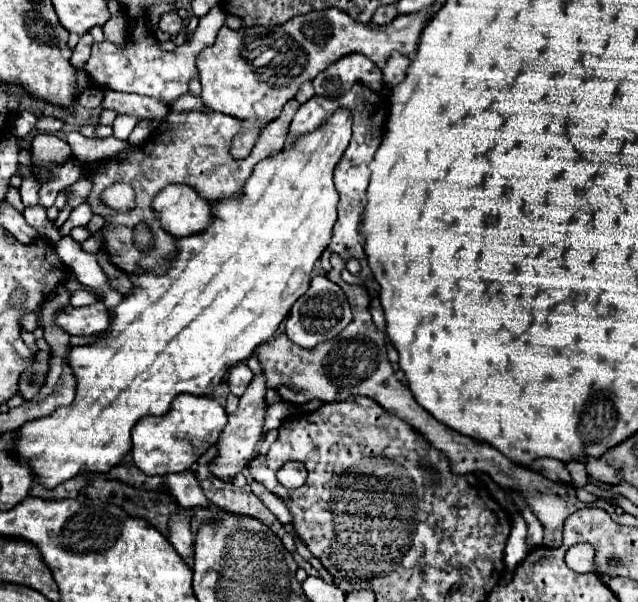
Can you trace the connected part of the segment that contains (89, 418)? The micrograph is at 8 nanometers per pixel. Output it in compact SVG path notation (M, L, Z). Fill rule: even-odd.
M336 110L334 116L330 116L318 130L304 134L296 146L292 144L290 148L282 150L280 154L262 160L254 170L252 176L248 178L246 186L244 186L244 198L240 200L226 200L226 202L214 202L212 204L212 214L214 220L210 224L208 230L188 236L188 238L180 238L178 240L178 258L172 264L172 268L166 274L154 274L154 272L144 272L140 276L132 276L132 282L136 284L136 290L128 296L124 296L124 300L112 310L112 326L110 332L106 336L106 340L88 344L88 346L76 346L70 350L68 354L68 362L76 374L78 380L78 388L76 388L76 398L70 406L60 406L56 408L50 416L46 418L38 418L32 422L26 422L24 426L20 426L20 440L16 446L16 454L20 460L28 460L32 466L34 476L38 476L40 484L44 484L46 488L54 488L56 484L74 478L78 472L82 470L92 470L92 472L108 472L110 468L114 468L122 456L126 452L130 452L132 442L130 442L130 430L132 426L144 418L144 416L162 416L170 410L170 404L176 396L180 394L196 394L196 396L208 396L212 394L212 390L224 380L224 374L236 366L238 362L246 360L260 344L264 344L268 338L272 338L272 334L278 330L280 322L286 318L286 314L290 312L292 304L304 294L304 290L308 290L310 286L310 274L314 270L316 260L320 258L322 250L328 246L330 236L332 236L332 226L336 222L336 204L338 204L338 190L332 182L332 174L334 168L338 164L338 160L342 158L344 150L348 148L350 136L352 136L352 116L348 114L350 110Z

